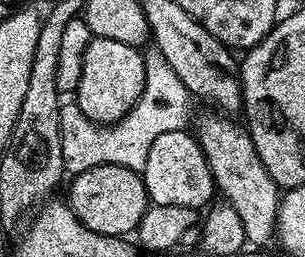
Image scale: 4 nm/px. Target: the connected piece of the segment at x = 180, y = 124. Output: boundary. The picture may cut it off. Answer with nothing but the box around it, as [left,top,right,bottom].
[59,51,191,174]

